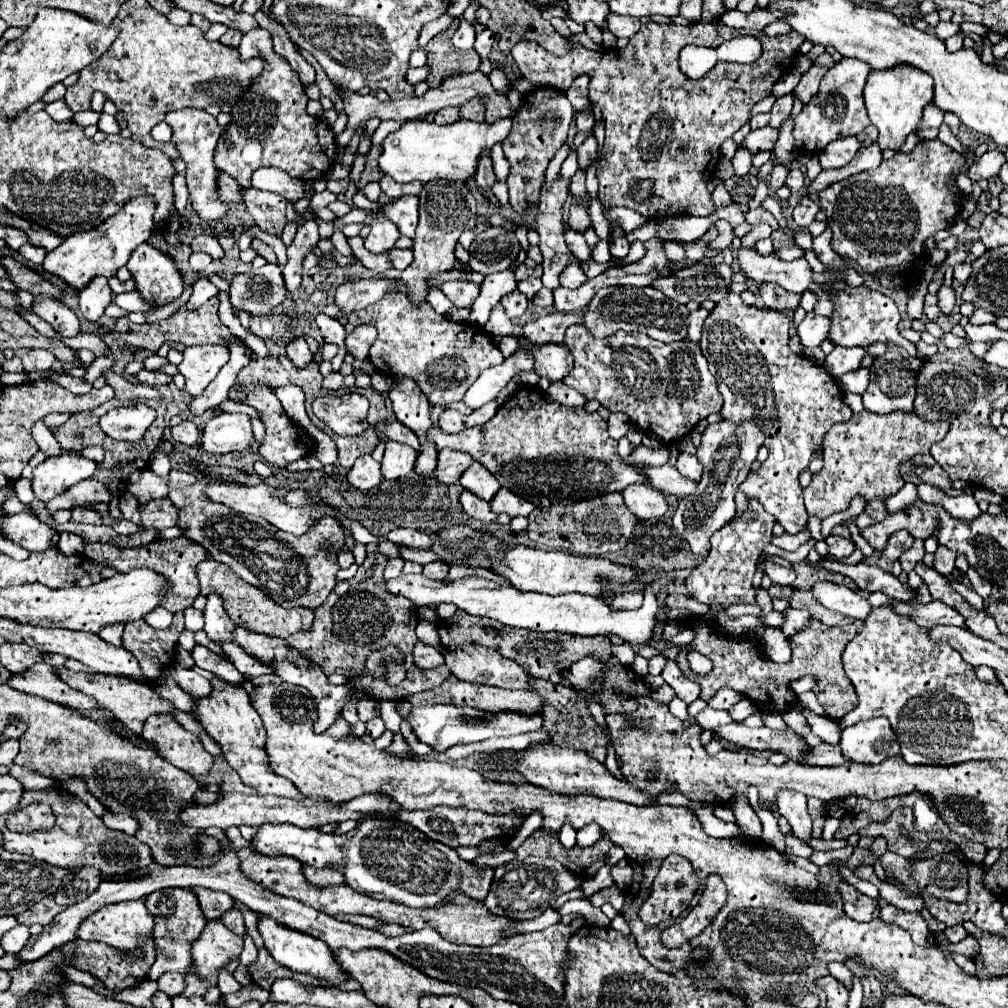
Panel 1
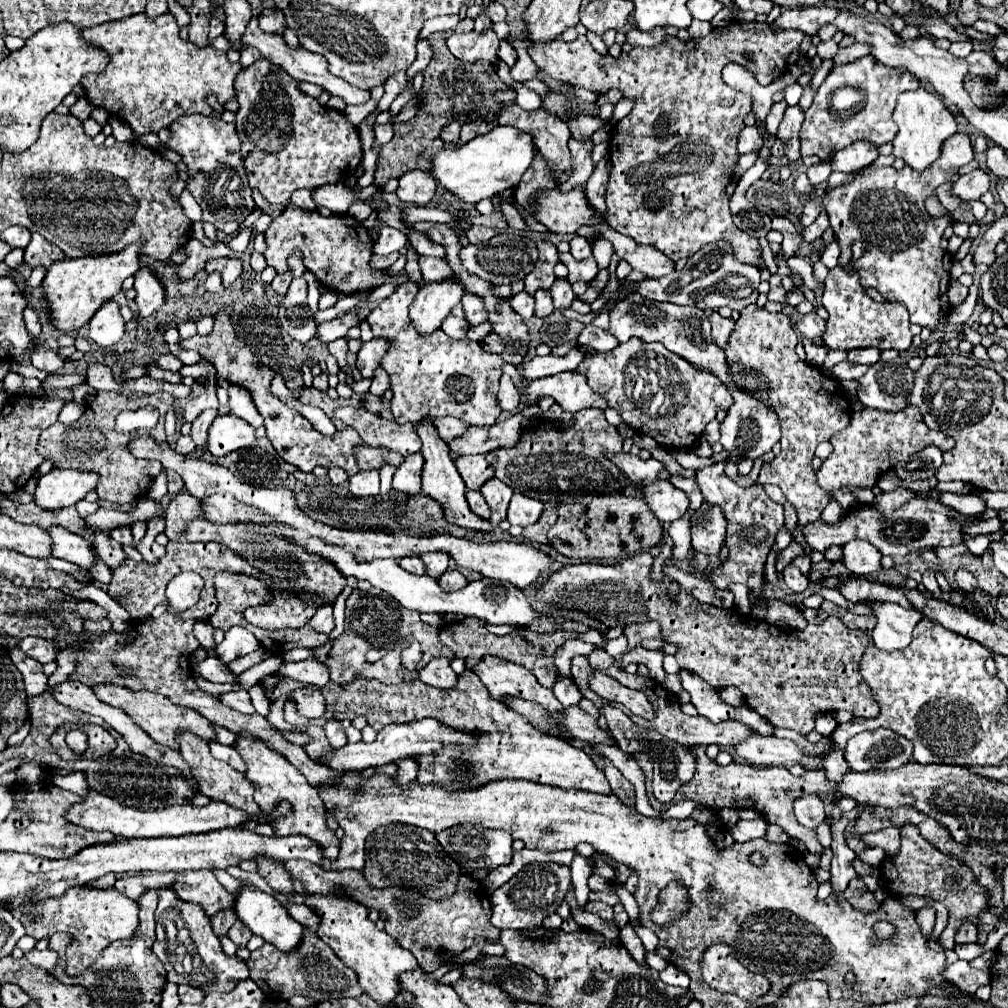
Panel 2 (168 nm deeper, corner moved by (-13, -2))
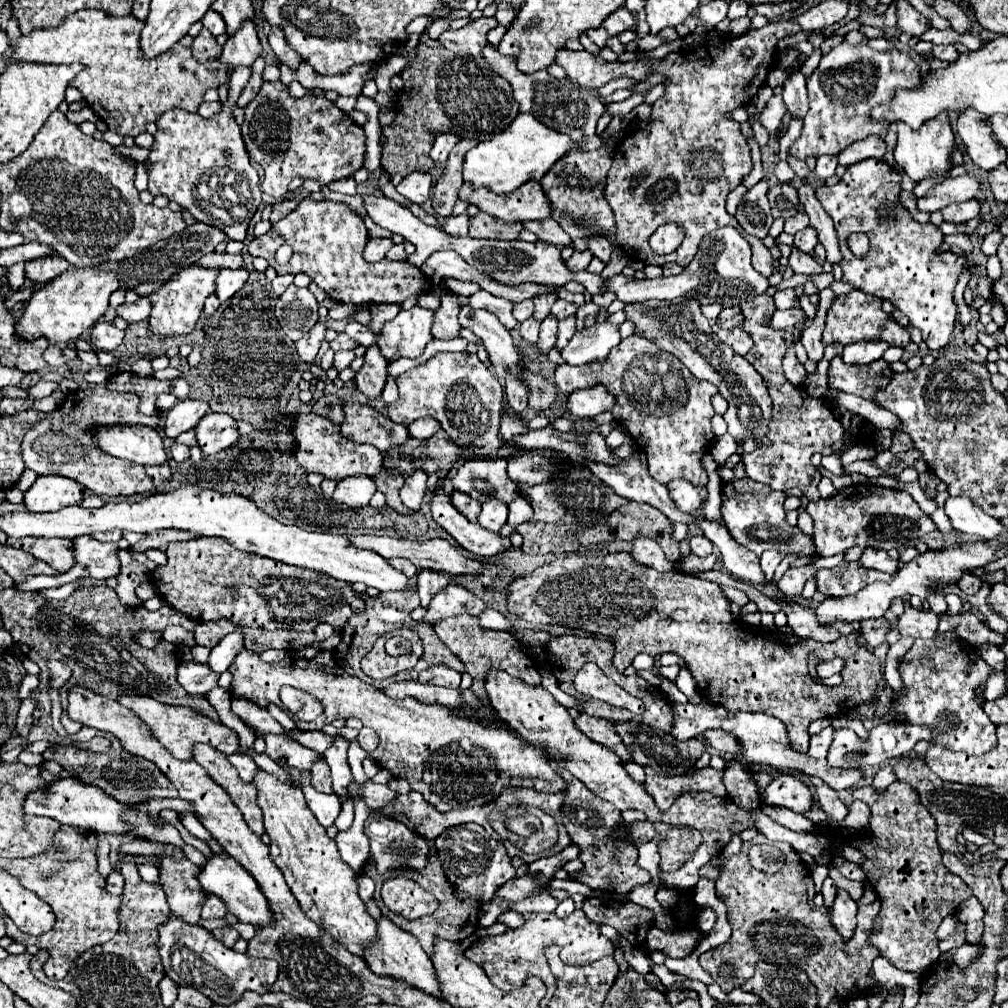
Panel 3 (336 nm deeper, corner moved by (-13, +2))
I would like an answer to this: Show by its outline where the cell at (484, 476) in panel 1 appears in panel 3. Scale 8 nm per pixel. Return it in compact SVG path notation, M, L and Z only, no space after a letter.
M489 499L483 503L481 515L479 515L479 525L491 531L499 531L503 523L507 521L507 503L499 499Z

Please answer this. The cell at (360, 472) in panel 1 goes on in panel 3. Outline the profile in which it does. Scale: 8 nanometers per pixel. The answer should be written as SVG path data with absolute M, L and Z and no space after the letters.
M363 475L345 477L343 481L339 481L339 485L333 493L333 499L351 509L359 509L369 503L369 499L373 497L375 491L377 491L377 487L371 477L363 477Z

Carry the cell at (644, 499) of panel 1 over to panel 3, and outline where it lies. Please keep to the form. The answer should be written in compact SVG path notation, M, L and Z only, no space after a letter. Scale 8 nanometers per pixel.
M681 479L671 481L667 485L667 489L671 493L671 499L675 501L675 505L679 509L683 509L683 513L695 513L701 499L705 497L705 489L699 489L695 485L691 485L689 481L681 481Z

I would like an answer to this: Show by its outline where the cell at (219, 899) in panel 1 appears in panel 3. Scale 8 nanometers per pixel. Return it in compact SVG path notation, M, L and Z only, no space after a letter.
M163 857L159 859L159 871L161 871L161 887L167 895L167 901L171 905L171 913L177 917L183 917L187 923L199 923L199 915L203 909L203 901L207 901L207 893L203 891L203 887L199 885L199 867L195 863L191 863L191 867L195 867L195 873L189 869L191 863L189 859L181 859L181 861L171 861L171 857Z

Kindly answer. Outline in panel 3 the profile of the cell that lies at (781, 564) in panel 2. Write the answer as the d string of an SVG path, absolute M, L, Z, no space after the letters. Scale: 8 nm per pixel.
M777 549L765 551L765 553L761 555L761 569L763 569L763 573L765 573L767 581L771 581L771 579L773 579L775 567L781 563L781 559L783 559L783 553L779 553Z

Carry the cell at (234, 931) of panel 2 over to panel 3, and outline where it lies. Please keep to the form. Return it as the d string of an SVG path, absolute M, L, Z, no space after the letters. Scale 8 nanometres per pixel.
M233 927L213 929L213 935L215 935L215 939L223 941L223 945L227 945L227 947L233 947L233 945L235 945L235 941L241 937L241 935L237 933L237 929L233 929Z

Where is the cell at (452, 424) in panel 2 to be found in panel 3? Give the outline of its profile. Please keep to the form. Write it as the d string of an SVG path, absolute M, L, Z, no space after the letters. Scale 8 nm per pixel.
M423 417L419 421L413 421L407 429L409 429L411 437L415 437L419 441L427 441L427 437L431 437L439 431L439 421L435 421L433 417Z

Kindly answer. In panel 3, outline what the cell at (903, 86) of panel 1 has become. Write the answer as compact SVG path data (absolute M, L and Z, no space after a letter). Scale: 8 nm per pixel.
M941 113L935 117L935 121L927 121L927 125L919 127L919 131L911 129L909 125L903 125L903 121L897 121L897 147L893 149L895 163L903 167L903 171L913 179L921 181L925 177L935 177L935 175L945 175L951 169L949 157L951 151L955 149L955 135L951 131L951 121L947 113Z

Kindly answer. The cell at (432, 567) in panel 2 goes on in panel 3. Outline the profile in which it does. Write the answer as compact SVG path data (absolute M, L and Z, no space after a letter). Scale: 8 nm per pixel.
M429 569L421 571L417 575L417 593L421 597L421 605L427 608L431 599L433 599L433 595L439 589L443 589L447 583L449 583L449 579L447 579L445 573L435 573L435 571L429 571Z

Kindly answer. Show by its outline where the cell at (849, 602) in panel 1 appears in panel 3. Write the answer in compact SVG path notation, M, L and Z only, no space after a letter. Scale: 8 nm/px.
M905 601L903 615L897 617L895 627L901 637L913 639L929 639L937 633L937 615L933 611L919 611L909 601Z

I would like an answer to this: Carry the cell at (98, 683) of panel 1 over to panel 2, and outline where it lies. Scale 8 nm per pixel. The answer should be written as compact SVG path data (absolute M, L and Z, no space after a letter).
M97 685L93 691L95 691L95 695L97 695L101 701L105 701L107 705L119 707L119 709L123 709L127 715L131 715L133 721L135 721L141 729L145 729L147 735L149 735L153 741L157 741L157 743L161 743L161 745L167 745L167 747L171 747L171 749L175 749L175 751L179 749L177 735L179 735L179 733L185 733L185 731L195 733L195 735L203 737L205 741L215 741L215 739L217 739L217 735L215 735L211 723L209 723L205 717L201 717L201 715L195 713L193 709L173 705L171 701L167 701L165 697L159 697L159 695L155 695L155 693L149 693L149 691L139 691L139 693L135 693L135 691L127 691L125 687L115 687L115 685Z

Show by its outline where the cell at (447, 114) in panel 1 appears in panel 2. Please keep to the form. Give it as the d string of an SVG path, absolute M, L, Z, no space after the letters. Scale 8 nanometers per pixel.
M455 121L455 123L451 123L451 125L447 125L443 131L441 131L441 141L443 143L455 143L455 141L459 141L459 131L461 131L461 125Z

